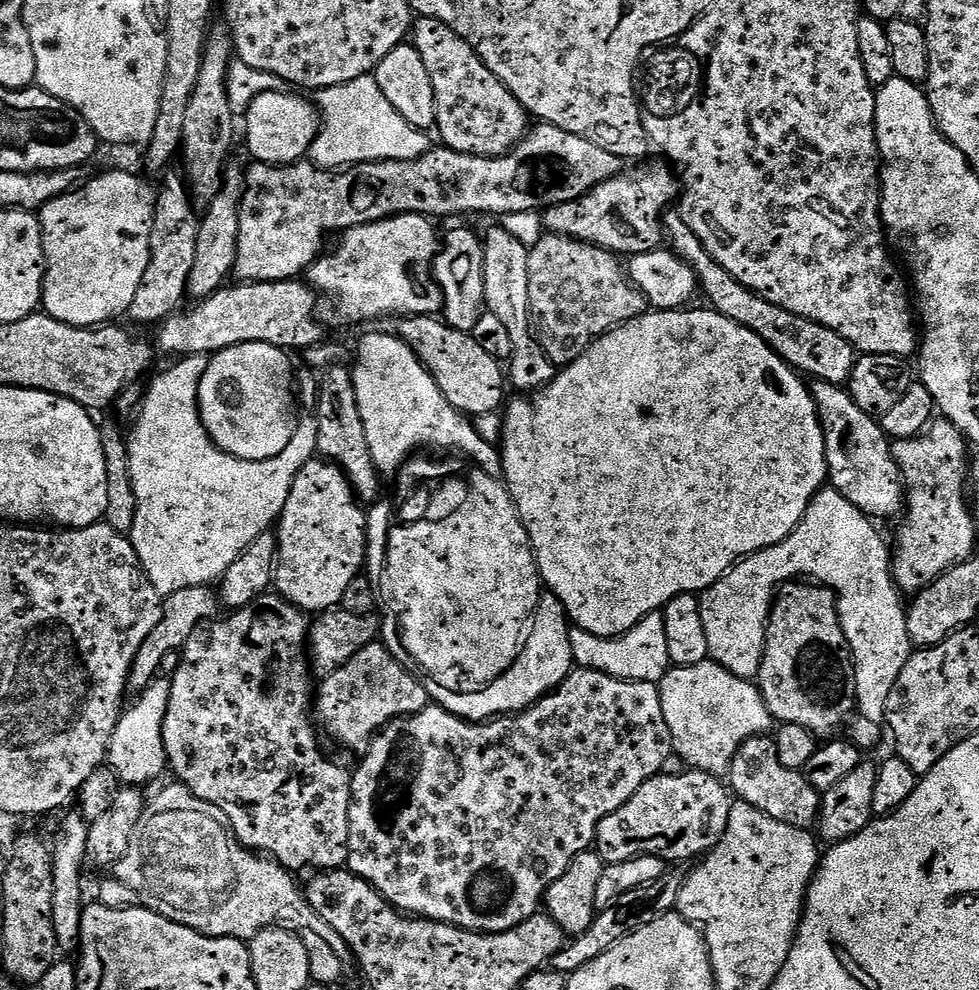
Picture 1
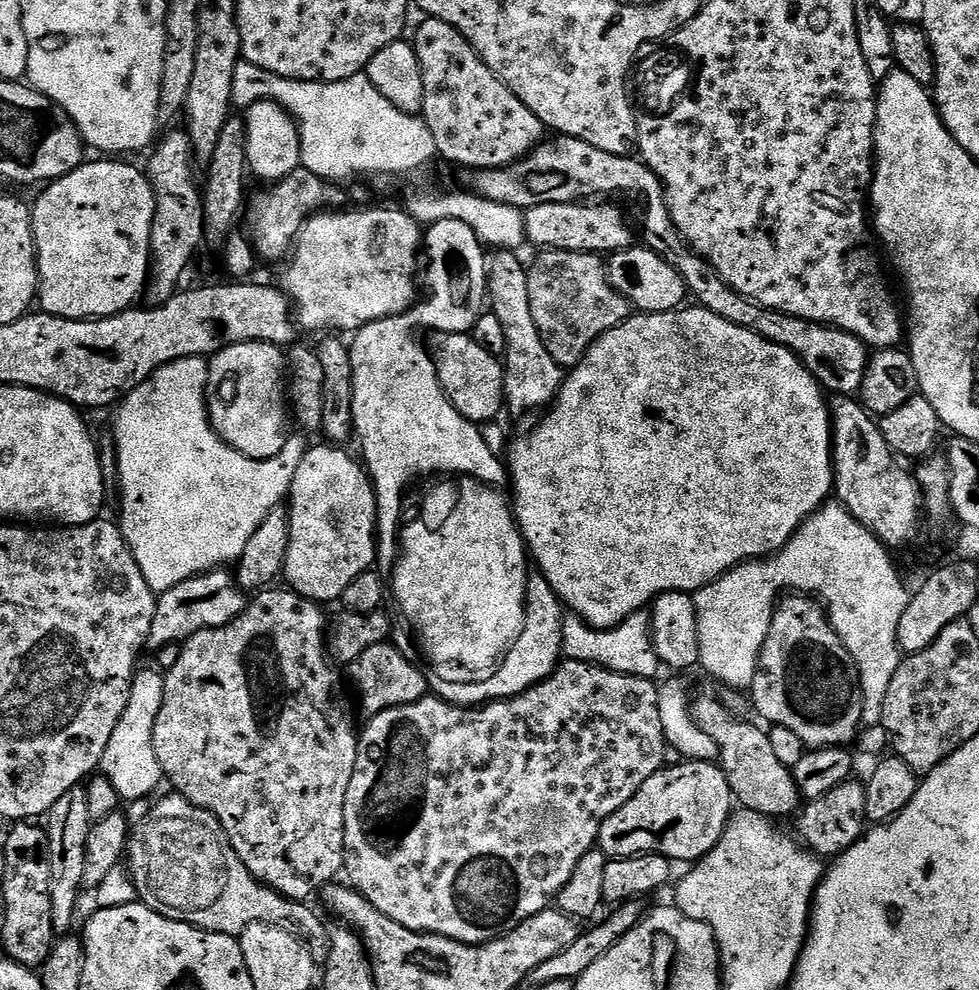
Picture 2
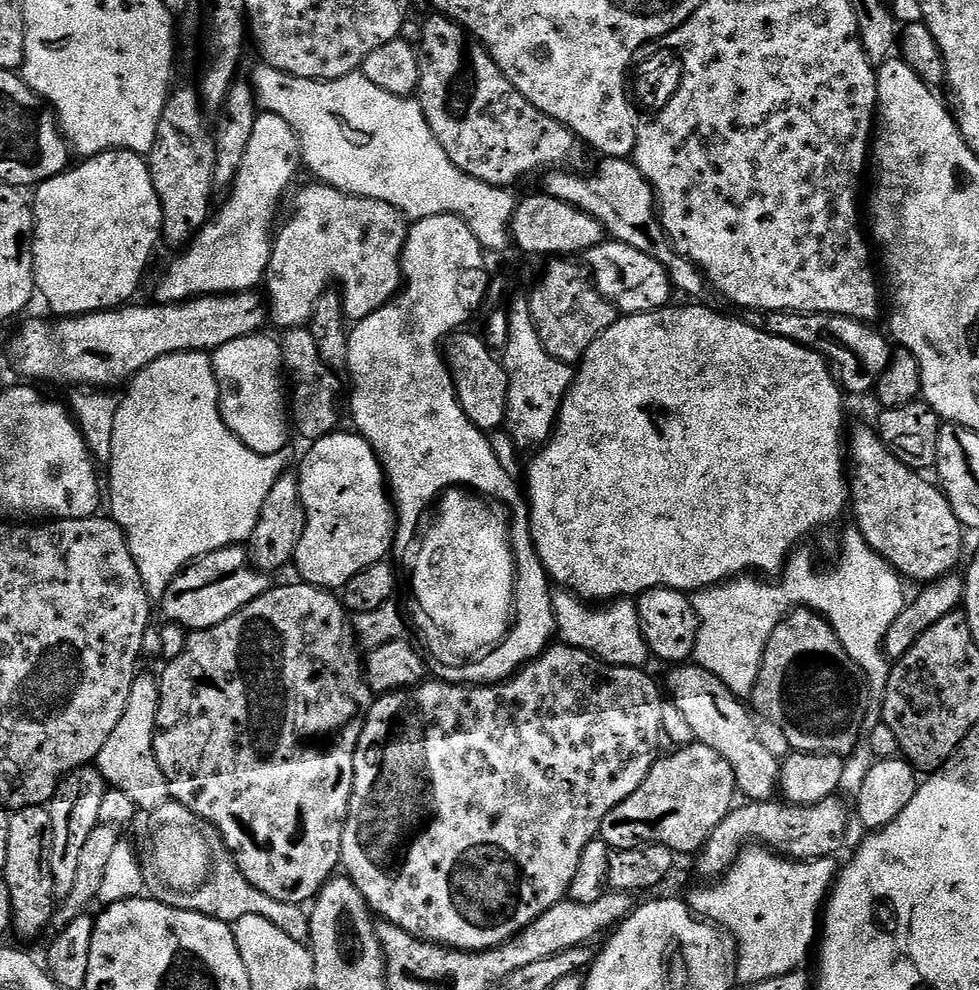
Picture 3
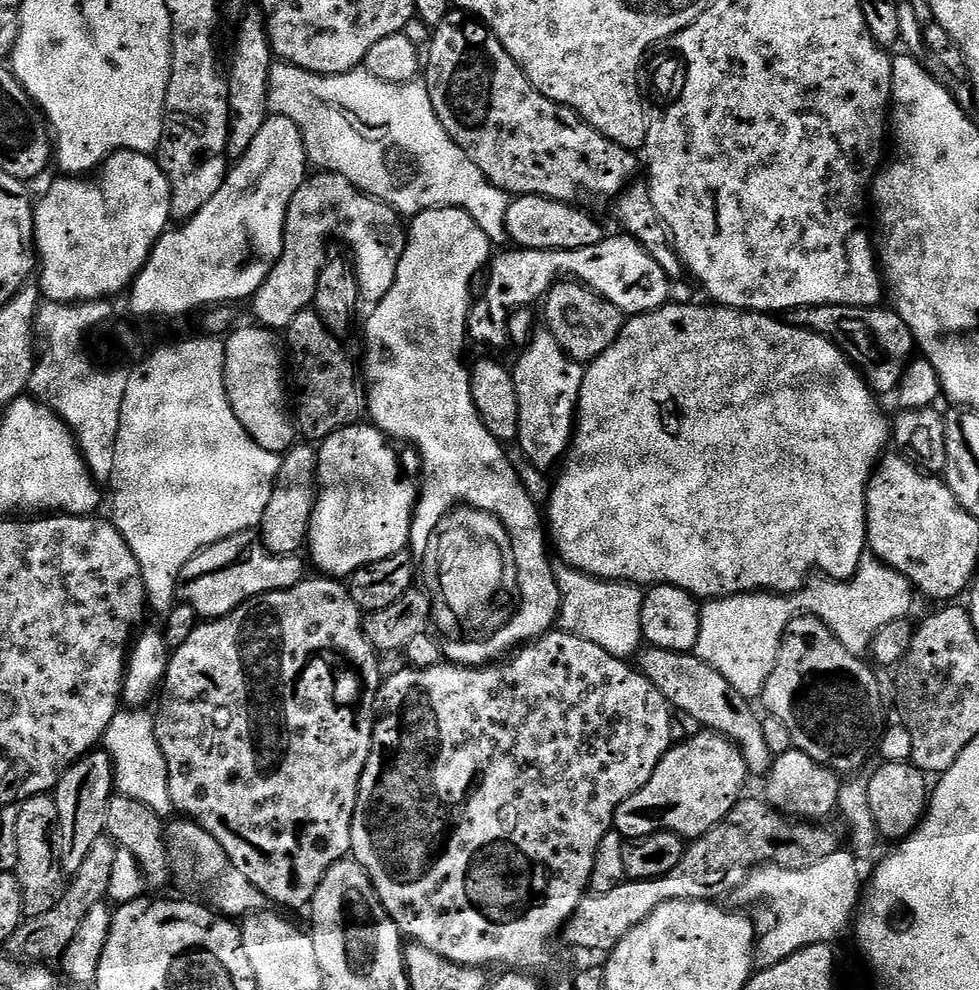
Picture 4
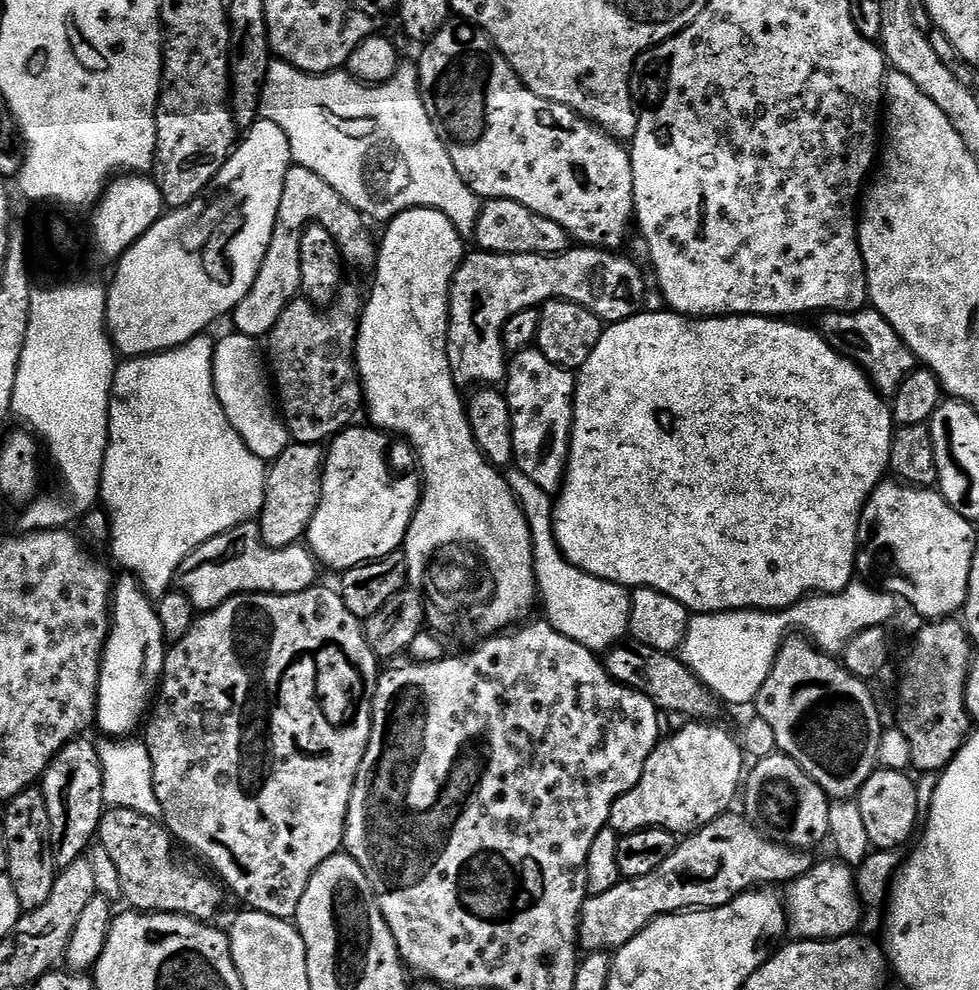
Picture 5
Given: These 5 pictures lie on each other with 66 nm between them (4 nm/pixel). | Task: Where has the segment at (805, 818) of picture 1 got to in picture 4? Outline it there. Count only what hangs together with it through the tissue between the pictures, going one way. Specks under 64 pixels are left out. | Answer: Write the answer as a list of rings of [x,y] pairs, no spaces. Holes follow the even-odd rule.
[[[648,646],[639,653],[639,660],[639,671],[658,688],[677,713],[685,712],[694,723],[704,727],[701,729],[731,741],[744,759],[749,773],[753,777],[767,777],[768,771],[772,769],[774,753],[764,738],[763,723],[759,719],[756,721],[754,713],[747,712],[735,704],[737,701],[734,699],[732,687],[721,676],[712,671],[695,654],[661,652]]]

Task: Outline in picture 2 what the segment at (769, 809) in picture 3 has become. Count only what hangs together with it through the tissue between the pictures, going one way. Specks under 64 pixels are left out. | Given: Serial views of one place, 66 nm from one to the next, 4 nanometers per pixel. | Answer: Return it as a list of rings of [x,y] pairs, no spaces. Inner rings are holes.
[[[844,778],[823,796],[809,799],[795,821],[795,831],[804,847],[821,858],[835,858],[850,850],[850,846],[854,846],[854,842],[864,835],[869,823],[866,796],[867,787],[861,781],[859,784],[856,780]]]

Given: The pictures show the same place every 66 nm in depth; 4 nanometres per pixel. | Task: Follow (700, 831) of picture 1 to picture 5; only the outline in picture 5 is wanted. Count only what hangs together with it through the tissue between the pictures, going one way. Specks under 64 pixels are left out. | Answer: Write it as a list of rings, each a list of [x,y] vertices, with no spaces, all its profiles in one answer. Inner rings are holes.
[[[688,722],[685,728],[680,728],[672,737],[661,739],[654,754],[646,762],[644,777],[618,802],[614,802],[612,813],[608,819],[609,825],[618,834],[641,832],[644,828],[666,828],[673,834],[691,834],[699,828],[704,828],[718,817],[725,815],[728,808],[741,795],[742,781],[746,776],[746,753],[741,741],[736,740],[724,728],[719,728],[716,722]]]

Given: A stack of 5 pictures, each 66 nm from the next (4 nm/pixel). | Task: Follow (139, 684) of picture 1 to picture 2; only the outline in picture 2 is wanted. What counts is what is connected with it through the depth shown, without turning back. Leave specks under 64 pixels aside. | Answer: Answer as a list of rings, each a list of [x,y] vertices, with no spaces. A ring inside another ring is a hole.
[[[231,571],[204,572],[190,578],[170,590],[159,593],[156,602],[154,622],[150,626],[147,647],[152,650],[189,640],[207,628],[221,628],[243,614],[246,607],[246,593]]]

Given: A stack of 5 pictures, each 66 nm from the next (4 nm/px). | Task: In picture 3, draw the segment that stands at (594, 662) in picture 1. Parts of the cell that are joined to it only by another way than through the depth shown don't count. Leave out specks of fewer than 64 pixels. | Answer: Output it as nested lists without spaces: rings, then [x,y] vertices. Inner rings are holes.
[[[565,595],[563,604],[562,600],[562,640],[571,648],[581,648],[587,652],[591,652],[593,656],[604,661],[605,664],[616,664],[619,668],[644,668],[647,660],[650,660],[648,644],[644,640],[642,634],[642,626],[640,625],[639,607],[631,599],[620,598],[615,602],[609,603],[601,612],[588,612],[584,616],[585,605],[581,603],[575,595]]]

